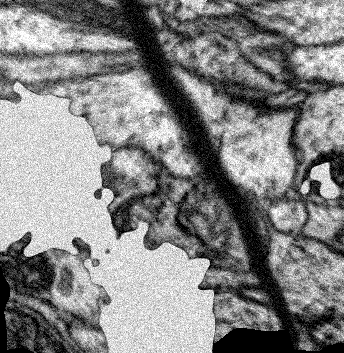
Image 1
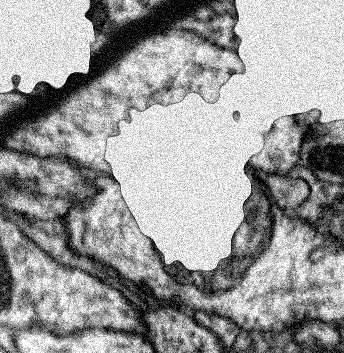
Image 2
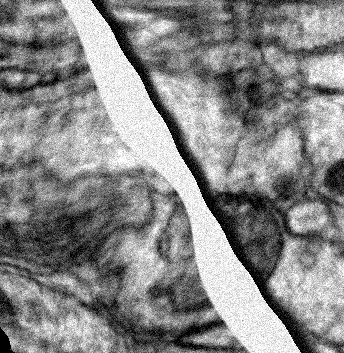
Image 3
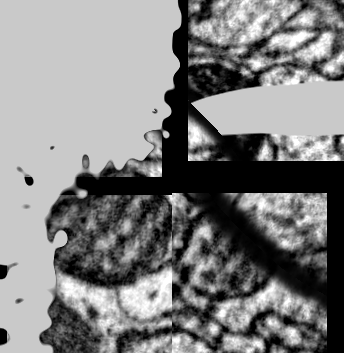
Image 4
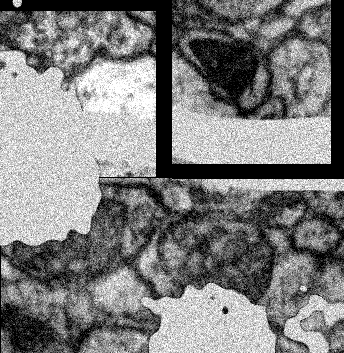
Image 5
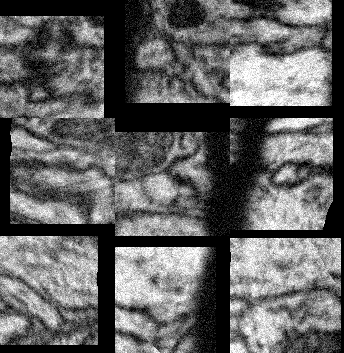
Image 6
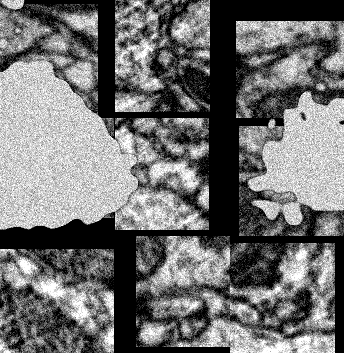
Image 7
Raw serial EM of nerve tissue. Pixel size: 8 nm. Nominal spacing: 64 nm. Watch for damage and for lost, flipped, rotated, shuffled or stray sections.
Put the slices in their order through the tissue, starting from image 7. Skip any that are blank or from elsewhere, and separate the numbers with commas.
7, 4, 5, 6, 3, 1, 2

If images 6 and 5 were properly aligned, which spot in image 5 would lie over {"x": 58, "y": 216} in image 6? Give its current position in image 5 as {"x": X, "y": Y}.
{"x": 13, "y": 351}

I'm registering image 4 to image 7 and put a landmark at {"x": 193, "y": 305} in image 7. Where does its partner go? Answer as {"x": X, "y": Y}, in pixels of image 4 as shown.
{"x": 284, "y": 329}

